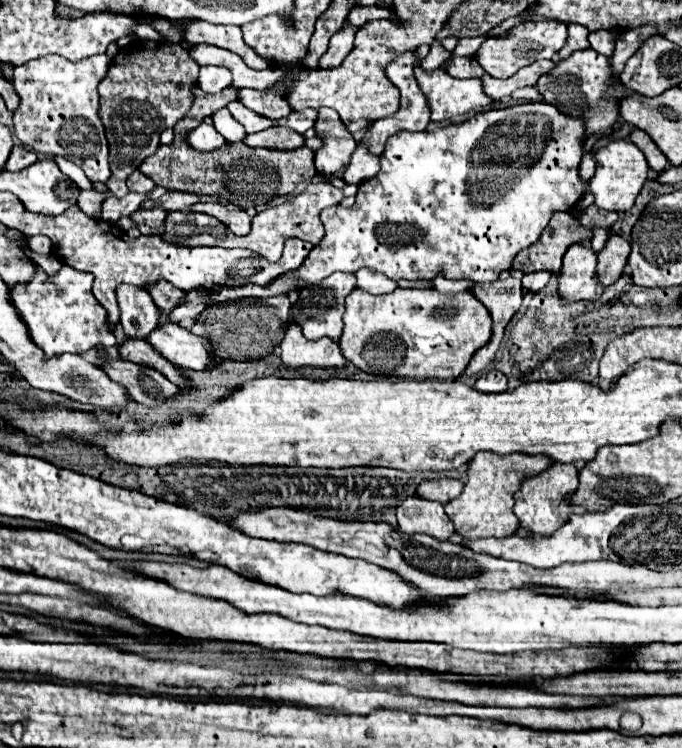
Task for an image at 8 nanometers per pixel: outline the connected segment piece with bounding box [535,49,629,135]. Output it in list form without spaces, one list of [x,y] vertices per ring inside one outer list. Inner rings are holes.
[[[583,49],[583,51],[571,53],[571,57],[567,59],[557,61],[557,65],[549,73],[545,73],[545,77],[539,77],[535,87],[543,95],[543,101],[555,105],[563,113],[573,117],[585,117],[587,135],[593,135],[593,133],[609,135],[613,129],[613,123],[619,117],[617,101],[629,93],[629,89],[623,89],[623,87],[615,89],[615,85],[619,85],[619,81],[611,73],[609,59],[599,55],[593,49]]]

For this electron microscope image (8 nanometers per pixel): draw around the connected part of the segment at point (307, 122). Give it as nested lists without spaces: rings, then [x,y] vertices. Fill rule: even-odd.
[[[303,109],[303,111],[293,111],[287,117],[279,119],[277,125],[287,125],[287,127],[295,129],[297,133],[305,133],[307,129],[311,129],[315,125],[315,119],[317,119],[315,109]]]

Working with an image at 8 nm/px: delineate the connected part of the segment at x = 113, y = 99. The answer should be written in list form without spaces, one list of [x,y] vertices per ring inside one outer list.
[[[133,41],[121,49],[111,61],[105,79],[99,83],[101,109],[107,141],[111,177],[105,183],[115,197],[125,197],[125,179],[141,165],[145,157],[159,147],[159,135],[175,127],[193,107],[193,87],[197,85],[199,65],[187,55],[181,45],[157,41]]]

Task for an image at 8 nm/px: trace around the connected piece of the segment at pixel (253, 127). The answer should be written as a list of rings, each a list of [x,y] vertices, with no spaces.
[[[239,99],[231,101],[231,103],[227,105],[227,109],[229,109],[231,115],[245,127],[247,133],[257,133],[257,131],[261,131],[261,129],[267,129],[267,127],[275,125],[275,119],[267,119],[267,117],[263,117],[263,115],[253,113],[253,111],[247,109]]]

